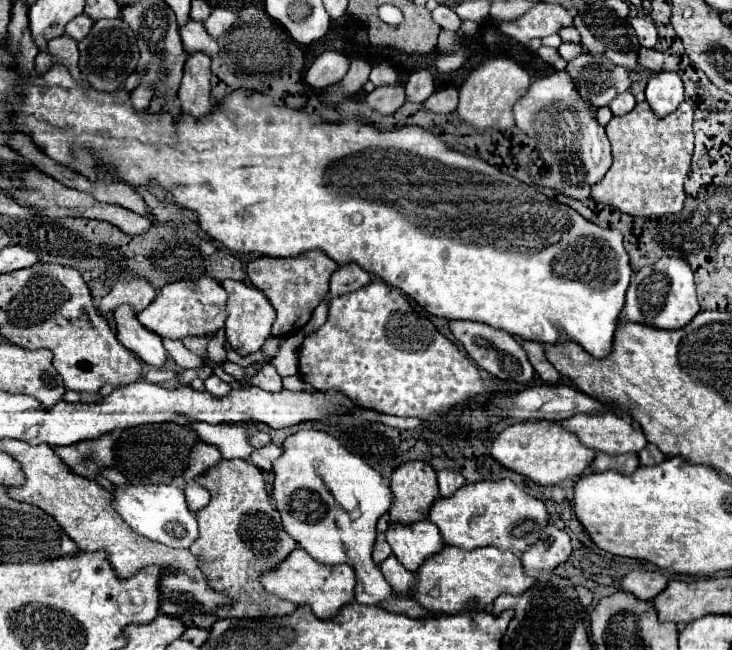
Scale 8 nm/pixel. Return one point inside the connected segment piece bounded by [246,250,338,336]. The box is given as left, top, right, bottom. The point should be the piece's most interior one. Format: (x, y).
(295, 286)

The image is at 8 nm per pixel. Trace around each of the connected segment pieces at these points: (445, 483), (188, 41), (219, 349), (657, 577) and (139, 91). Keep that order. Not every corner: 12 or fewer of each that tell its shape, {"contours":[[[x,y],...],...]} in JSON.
{"contours":[[[440,470],[440,496],[452,496],[466,480],[454,470]],[[202,22],[180,26],[186,52],[218,54],[218,44]],[[220,328],[208,342],[214,364],[226,360],[226,332]],[[630,572],[622,588],[654,600],[668,584],[662,572]],[[146,84],[132,92],[136,110],[148,108],[154,92]]]}

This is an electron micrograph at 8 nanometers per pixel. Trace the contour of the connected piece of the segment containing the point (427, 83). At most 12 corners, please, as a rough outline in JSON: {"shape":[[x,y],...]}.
{"shape":[[430,70],[410,74],[406,100],[424,102],[432,92],[434,76]]}

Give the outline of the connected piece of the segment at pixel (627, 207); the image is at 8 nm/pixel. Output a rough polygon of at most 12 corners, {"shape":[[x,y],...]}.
{"shape":[[648,102],[606,124],[614,162],[592,198],[630,216],[682,212],[692,106]]}

